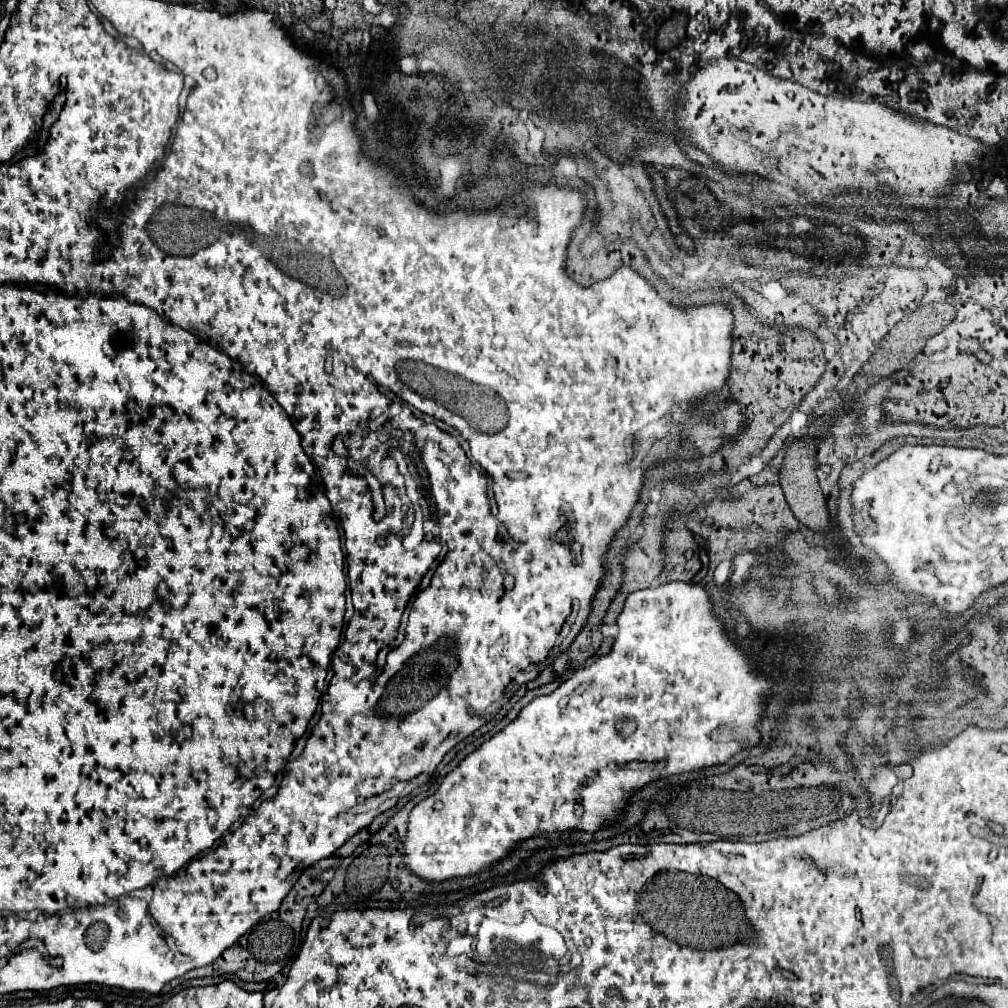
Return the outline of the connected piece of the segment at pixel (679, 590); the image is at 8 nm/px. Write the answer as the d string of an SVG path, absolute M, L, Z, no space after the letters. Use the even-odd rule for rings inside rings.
M662 583L662 585L654 585L654 587L648 587L648 589L642 589L642 591L634 591L634 593L628 595L628 599L624 603L624 609L622 609L622 613L618 617L618 627L620 627L620 633L618 633L618 637L614 641L614 649L608 655L598 657L590 667L586 667L582 671L576 671L570 679L566 679L550 695L542 695L542 697L532 699L518 713L518 717L512 723L508 723L492 739L484 741L476 751L466 755L458 763L458 767L454 771L450 771L442 779L442 785L440 785L440 789L434 795L426 797L424 801L420 801L412 809L410 821L408 821L408 835L404 839L404 855L406 855L404 863L410 867L412 873L416 873L418 877L428 879L428 881L444 881L444 879L452 879L452 877L464 877L464 875L472 875L472 873L478 873L482 869L492 867L510 849L514 849L514 843L520 841L520 839L534 837L538 833L568 831L568 829L598 831L608 821L618 819L622 809L624 809L624 805L626 805L626 799L630 797L630 793L634 789L646 785L648 781L652 781L656 777L696 771L700 767L710 767L710 765L716 765L716 763L726 763L742 747L750 747L750 745L760 741L760 733L758 733L756 725L758 725L758 719L762 715L762 701L764 701L764 697L770 695L772 683L768 679L764 679L764 677L754 675L754 663L748 659L748 655L740 653L732 643L728 643L724 639L722 625L712 615L712 605L708 601L708 593L702 587L686 585L686 583ZM624 719L636 721L636 731L632 735L628 735L628 737L622 737L622 733L616 729L616 723L620 723ZM628 761L638 761L638 763L646 763L646 765L664 761L666 767L660 767L660 769L652 769L652 767L626 769L626 767L622 767Z

